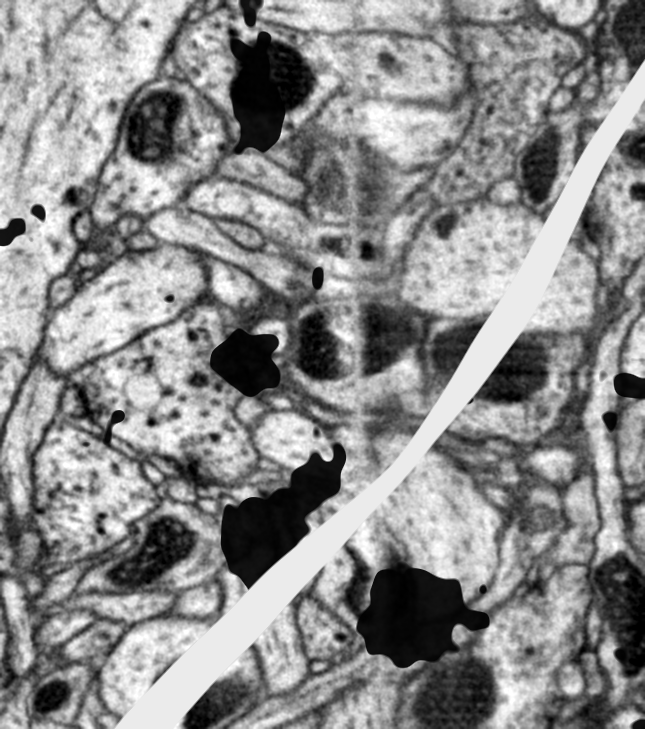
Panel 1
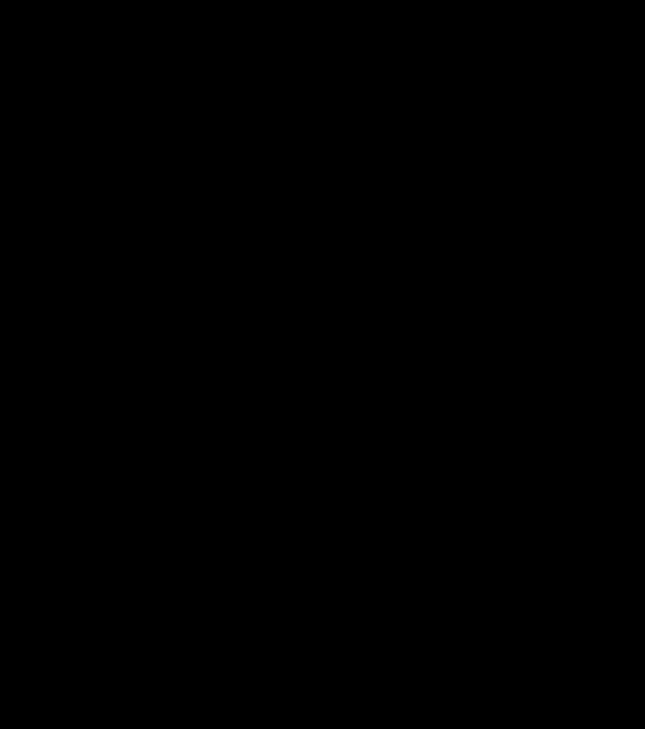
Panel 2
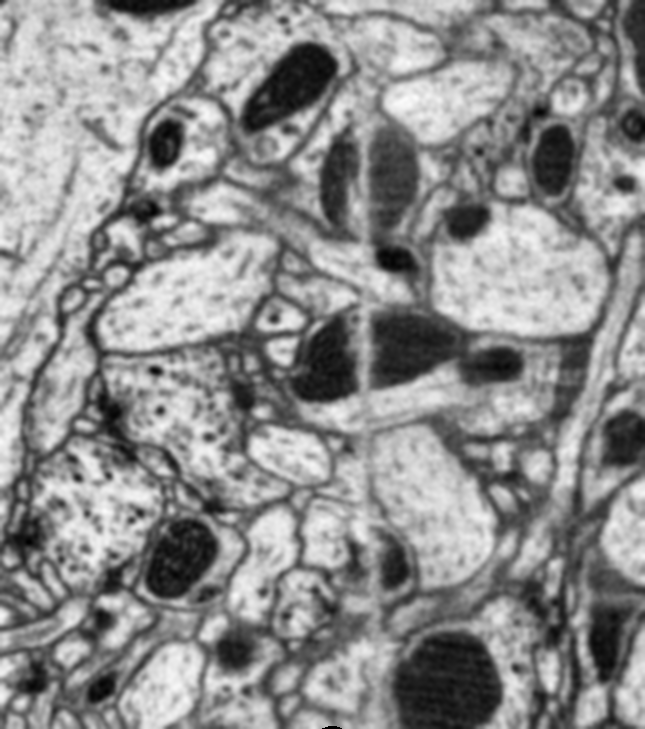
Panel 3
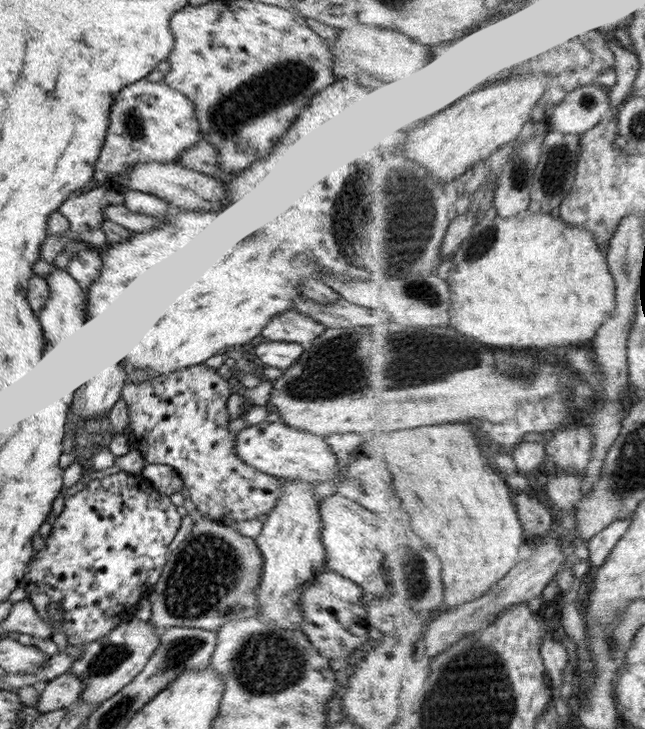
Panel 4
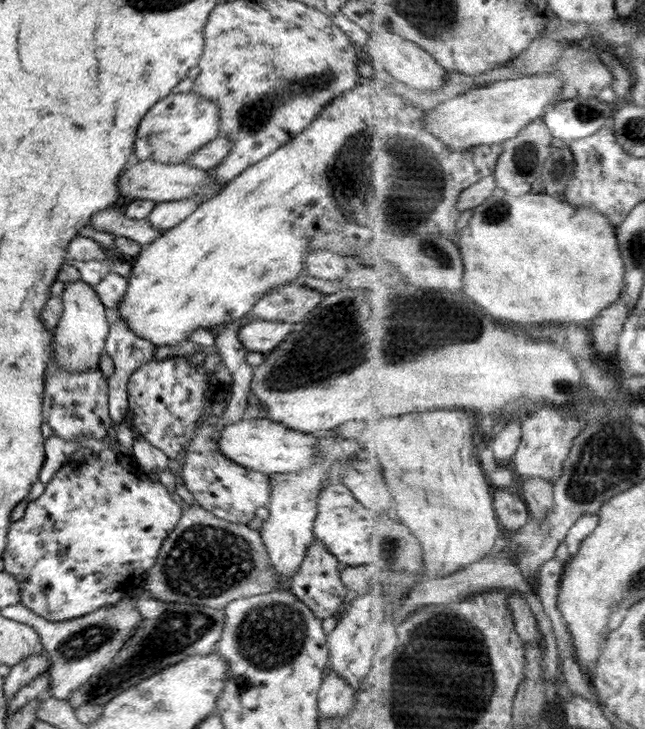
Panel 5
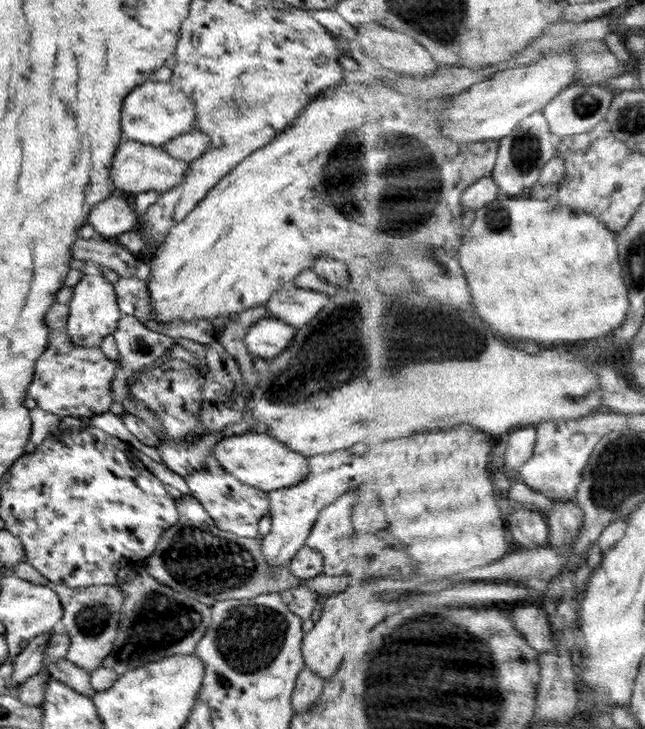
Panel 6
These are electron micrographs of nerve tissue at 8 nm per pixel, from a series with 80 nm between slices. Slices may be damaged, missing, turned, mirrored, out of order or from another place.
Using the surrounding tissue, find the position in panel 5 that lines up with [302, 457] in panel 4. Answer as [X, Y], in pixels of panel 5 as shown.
[299, 453]

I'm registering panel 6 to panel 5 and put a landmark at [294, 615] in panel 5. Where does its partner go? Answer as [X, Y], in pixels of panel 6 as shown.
[274, 623]

